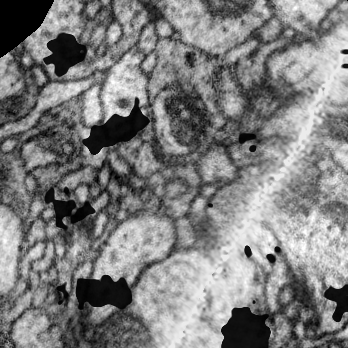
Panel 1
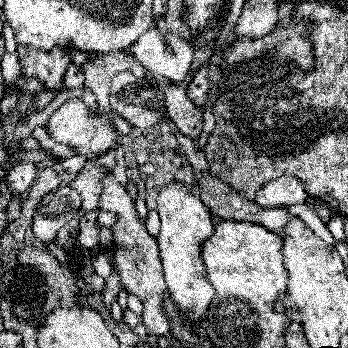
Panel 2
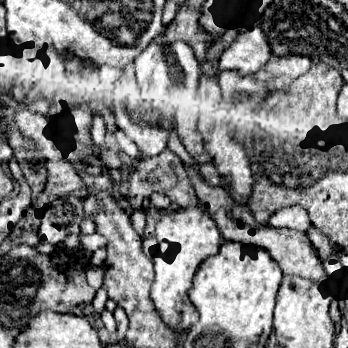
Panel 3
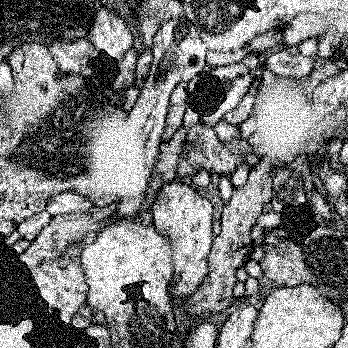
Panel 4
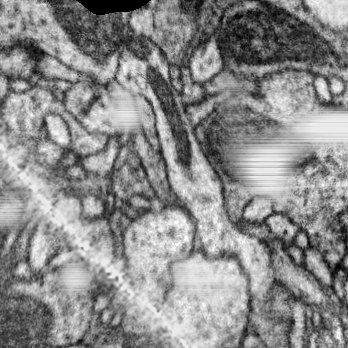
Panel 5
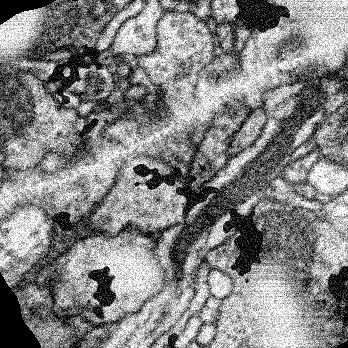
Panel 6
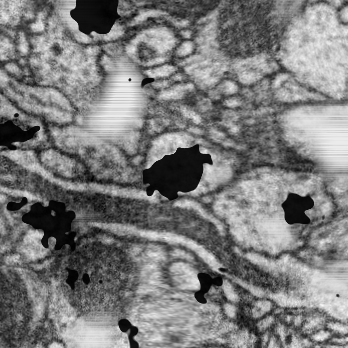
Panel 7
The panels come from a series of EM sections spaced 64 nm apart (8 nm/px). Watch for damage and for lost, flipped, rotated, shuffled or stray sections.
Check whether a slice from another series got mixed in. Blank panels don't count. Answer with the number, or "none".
none

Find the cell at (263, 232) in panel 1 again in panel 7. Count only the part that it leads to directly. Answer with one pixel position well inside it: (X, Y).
(188, 279)

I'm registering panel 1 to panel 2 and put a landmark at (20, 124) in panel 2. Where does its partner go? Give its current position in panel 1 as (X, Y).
(90, 39)

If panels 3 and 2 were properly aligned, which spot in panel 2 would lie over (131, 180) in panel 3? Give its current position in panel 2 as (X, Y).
(127, 152)

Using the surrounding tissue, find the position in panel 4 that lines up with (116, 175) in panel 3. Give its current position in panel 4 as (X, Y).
(240, 148)

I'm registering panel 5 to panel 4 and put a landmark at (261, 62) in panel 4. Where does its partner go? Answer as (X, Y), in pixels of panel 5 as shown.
(58, 91)

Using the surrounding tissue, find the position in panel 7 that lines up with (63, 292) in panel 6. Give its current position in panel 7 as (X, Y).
(318, 202)

